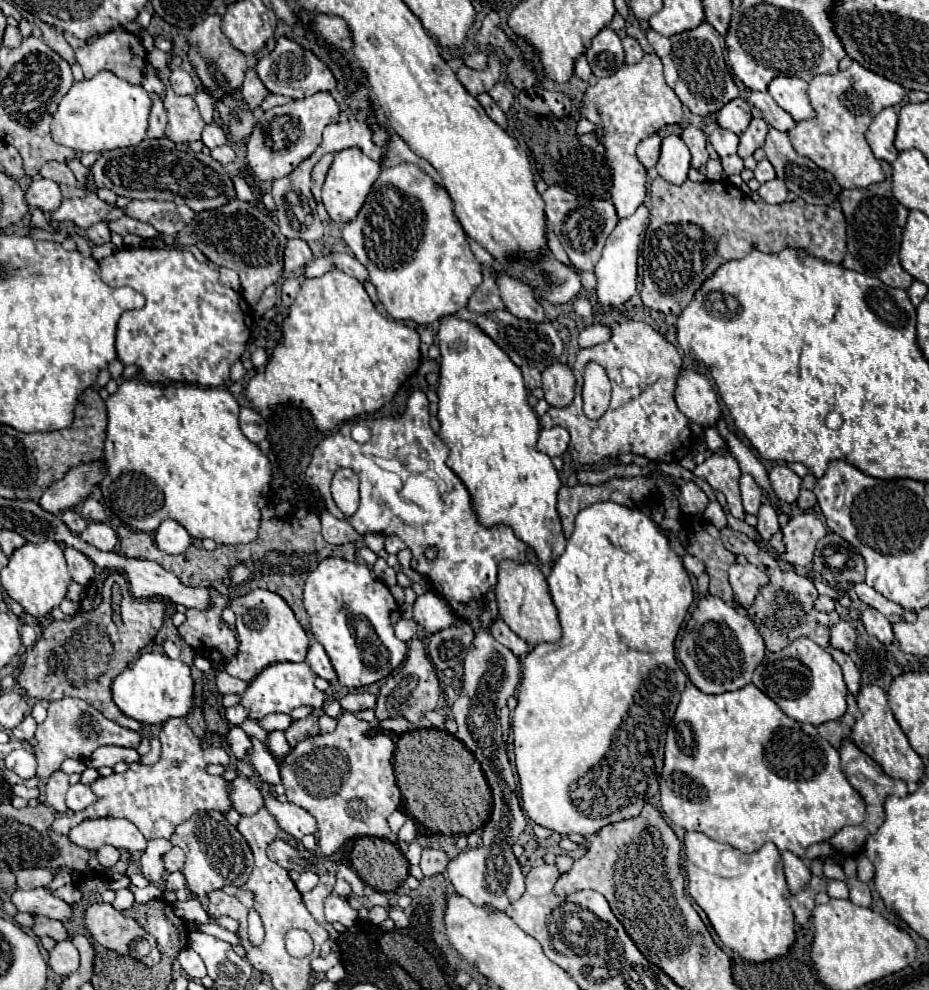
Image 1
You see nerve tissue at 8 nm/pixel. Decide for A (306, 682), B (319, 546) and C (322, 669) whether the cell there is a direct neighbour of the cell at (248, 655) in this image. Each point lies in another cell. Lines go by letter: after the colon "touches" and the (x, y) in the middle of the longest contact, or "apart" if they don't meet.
A: touches (274, 663)
B: touches (283, 599)
C: touches (307, 649)

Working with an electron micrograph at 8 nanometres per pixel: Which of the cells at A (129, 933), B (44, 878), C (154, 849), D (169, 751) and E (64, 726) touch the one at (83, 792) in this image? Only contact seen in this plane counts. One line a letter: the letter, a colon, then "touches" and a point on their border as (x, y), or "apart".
A: apart
B: apart
C: apart
D: touches (88, 805)
E: apart

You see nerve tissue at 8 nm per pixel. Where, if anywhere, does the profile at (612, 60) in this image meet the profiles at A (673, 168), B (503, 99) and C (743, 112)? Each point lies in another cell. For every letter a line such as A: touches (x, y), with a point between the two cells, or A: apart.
A: apart
B: apart
C: apart

